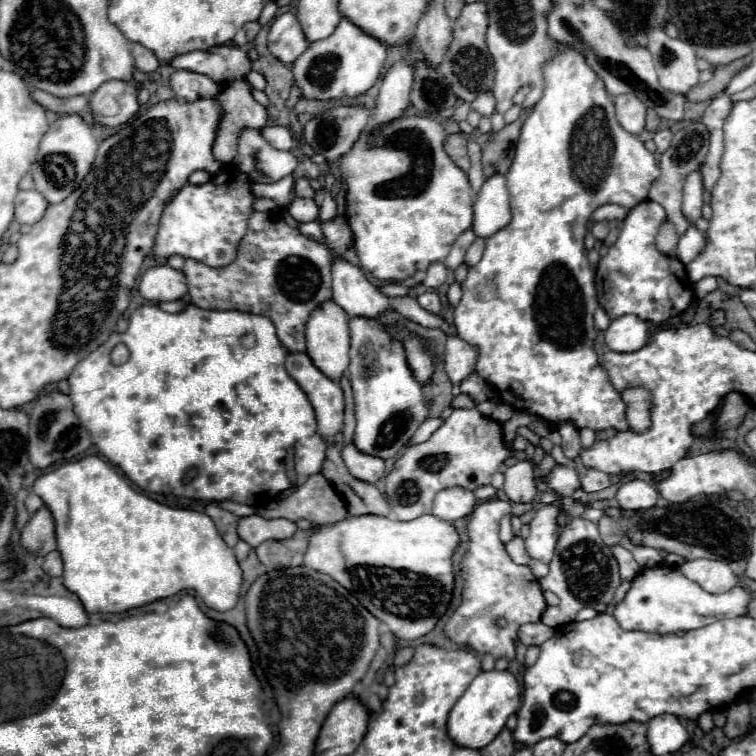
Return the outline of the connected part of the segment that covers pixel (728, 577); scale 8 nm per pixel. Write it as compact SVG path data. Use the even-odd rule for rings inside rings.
M688 560L678 566L678 570L710 594L728 592L738 584L738 578L732 574L732 570L716 560Z

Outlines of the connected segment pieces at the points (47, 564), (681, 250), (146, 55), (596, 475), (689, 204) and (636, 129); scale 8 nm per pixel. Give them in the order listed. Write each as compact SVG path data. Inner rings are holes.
M58 550L50 552L50 554L44 558L42 570L44 570L48 576L52 576L52 578L60 578L60 576L62 576L62 558L60 558L60 552L58 552Z
M690 226L678 242L678 258L684 264L690 264L692 260L698 258L702 248L704 248L704 234L696 226Z
M132 44L132 56L136 62L136 68L142 72L154 72L158 68L158 58L154 56L154 52L150 52L148 48L144 48L142 44Z
M588 468L582 474L580 482L582 482L582 490L584 492L598 492L598 490L610 486L610 476L604 474L604 472L600 472L600 470L596 470L596 468Z
M698 170L690 172L684 182L684 200L682 200L682 212L690 222L696 222L702 216L704 206L704 188L702 188L702 176Z
M622 94L614 98L616 120L630 134L640 134L646 124L646 106L634 94Z

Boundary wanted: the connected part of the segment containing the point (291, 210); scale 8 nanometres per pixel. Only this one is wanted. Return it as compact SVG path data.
M294 198L288 204L288 214L296 220L296 222L312 222L318 218L318 206L314 200L308 198Z

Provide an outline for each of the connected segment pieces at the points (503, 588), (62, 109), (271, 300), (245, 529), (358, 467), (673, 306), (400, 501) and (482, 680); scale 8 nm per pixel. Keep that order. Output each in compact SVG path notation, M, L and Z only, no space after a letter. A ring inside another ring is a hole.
M492 498L480 502L468 516L468 548L460 560L460 574L464 580L462 600L442 630L454 644L468 646L478 654L492 654L494 660L506 658L512 662L516 658L518 628L528 622L538 622L548 604L532 570L528 566L516 564L508 556L506 544L498 536L500 520L506 516L506 512L510 512L510 502ZM498 618L506 618L508 626L498 628Z
M32 90L32 98L42 104L44 108L58 112L58 114L80 114L90 110L90 98L88 96L74 96L74 98L58 98L50 96L42 90Z
M252 212L248 218L248 232L238 246L238 256L226 268L210 268L190 258L184 260L182 272L188 280L192 304L210 310L242 310L268 316L276 324L282 346L288 348L288 352L304 352L306 320L318 304L332 296L332 252L344 254L344 250L352 244L352 232L346 226L344 216L336 216L332 222L322 222L322 230L328 246L302 236L276 214Z
M254 514L254 516L240 518L240 522L238 522L238 536L244 542L248 542L252 548L256 548L258 544L262 544L266 540L290 538L294 532L296 532L296 524L290 520L284 520L284 518L268 520L268 518Z
M354 442L342 448L342 460L348 466L350 474L358 480L376 484L384 476L384 460L378 456L358 452L358 448L354 448Z
M644 200L630 210L622 232L608 254L600 258L596 270L598 302L614 320L624 314L634 314L642 320L662 322L684 312L692 300L692 284L680 260L668 258L656 248L658 228L666 222L666 212L658 202Z
M476 408L454 410L428 442L408 446L396 460L394 470L386 476L386 498L392 514L398 520L414 520L430 514L436 492L450 486L476 490L478 486L490 484L492 474L508 456L510 450L504 446L502 426L496 420L482 416Z
M498 670L480 672L472 680L468 690L460 696L460 700L454 704L454 708L450 710L448 736L450 736L450 740L454 740L454 744L458 744L462 748L480 750L498 736L498 732L504 728L508 716L514 714L518 710L518 706L520 706L520 686L518 686L514 674L510 674L506 670L504 672L498 672Z

